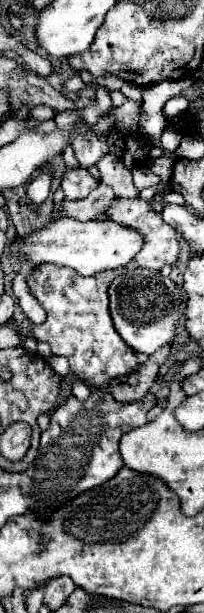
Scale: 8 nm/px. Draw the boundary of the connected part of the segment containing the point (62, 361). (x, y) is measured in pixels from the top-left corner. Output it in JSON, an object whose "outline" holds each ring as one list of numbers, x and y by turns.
{"outline":[[52,358,52,360,50,360,50,366,52,366,52,368,54,368,62,378,72,376,72,370,70,370,67,358]]}

